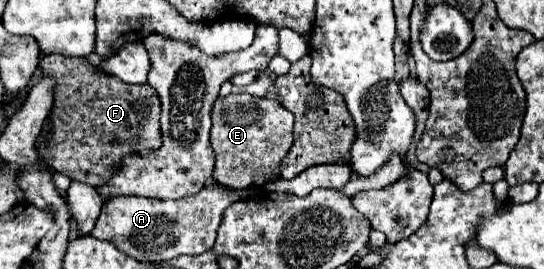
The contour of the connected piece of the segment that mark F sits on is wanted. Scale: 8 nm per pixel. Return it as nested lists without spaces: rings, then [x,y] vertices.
[[[49,54],[43,56],[39,68],[45,76],[57,80],[57,96],[51,110],[55,128],[45,156],[49,156],[49,166],[59,174],[89,186],[101,186],[115,172],[123,156],[161,146],[161,102],[147,84],[125,84],[115,76],[97,72],[97,66],[89,64],[83,56]]]

